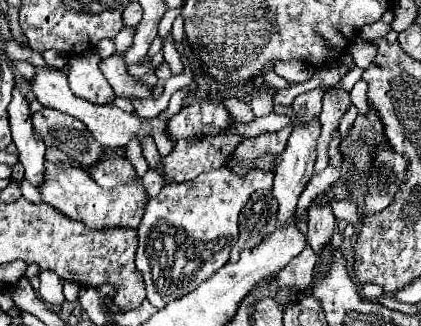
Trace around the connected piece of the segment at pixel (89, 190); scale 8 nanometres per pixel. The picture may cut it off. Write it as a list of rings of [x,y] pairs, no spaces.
[[[47,163],[45,169],[47,169],[45,173],[47,177],[45,177],[45,185],[41,187],[43,201],[59,209],[61,213],[65,213],[69,219],[81,221],[85,227],[97,229],[97,231],[115,229],[115,227],[123,227],[123,229],[139,227],[145,207],[149,203],[149,195],[145,193],[145,187],[139,179],[135,179],[129,185],[103,189],[83,169],[77,169],[71,165],[53,165],[53,163]]]

